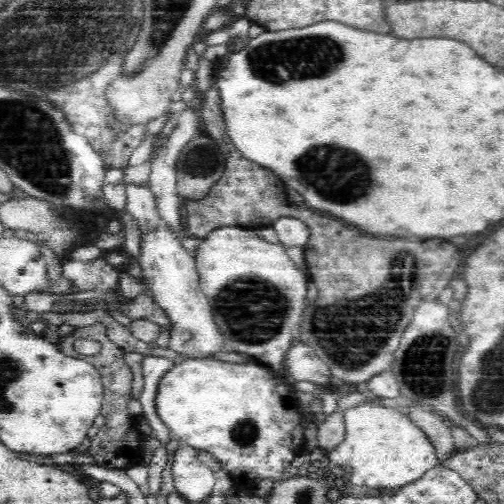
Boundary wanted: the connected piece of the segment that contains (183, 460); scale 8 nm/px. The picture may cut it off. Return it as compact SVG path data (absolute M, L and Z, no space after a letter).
M180 443L172 452L171 472L180 495L192 502L202 502L213 493L214 469L200 459L196 446Z

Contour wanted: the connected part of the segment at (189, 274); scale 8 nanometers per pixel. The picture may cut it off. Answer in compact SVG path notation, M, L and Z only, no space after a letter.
M160 226L158 232L142 238L142 256L138 262L144 275L144 285L150 289L169 321L169 348L188 359L210 358L226 351L227 342L210 310L208 297L200 286L195 257L186 253L180 238Z

